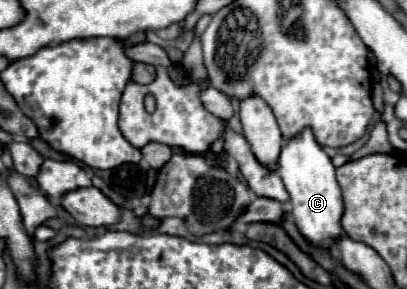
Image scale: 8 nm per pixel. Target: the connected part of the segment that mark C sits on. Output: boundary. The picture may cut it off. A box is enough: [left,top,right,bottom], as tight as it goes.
[277,129,345,251]

